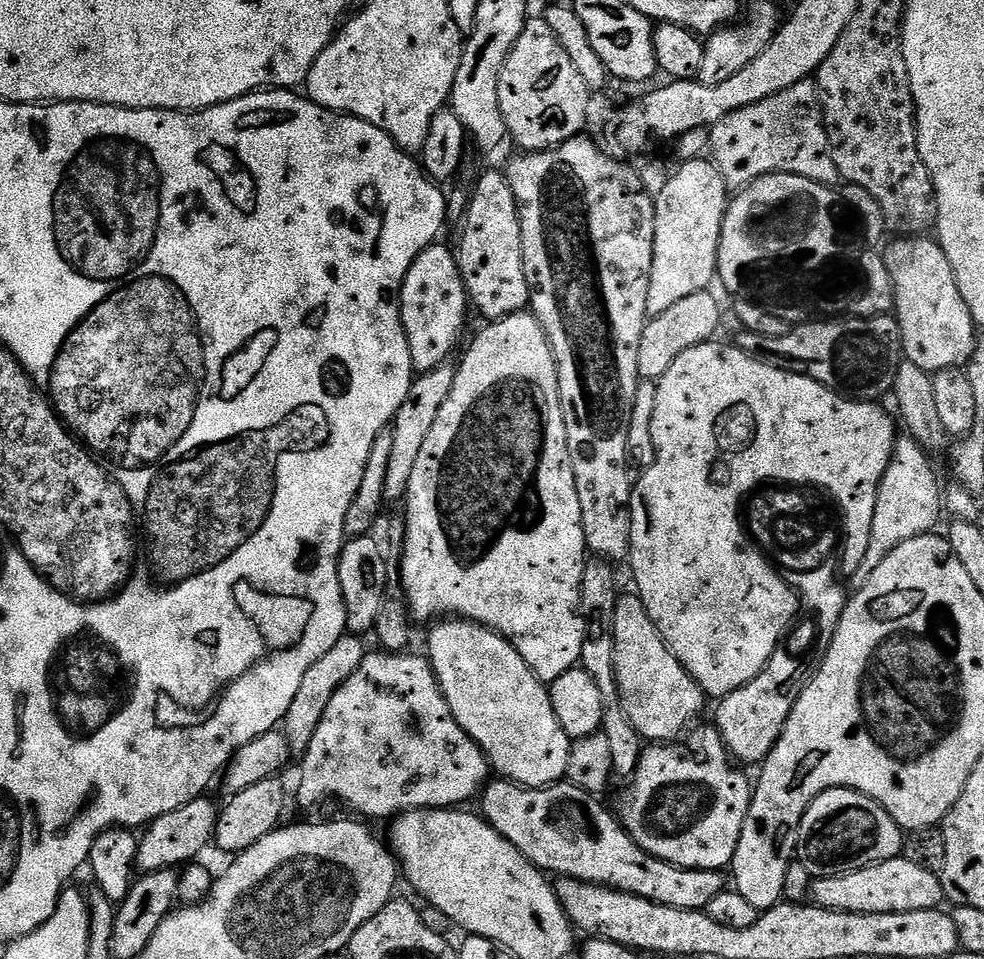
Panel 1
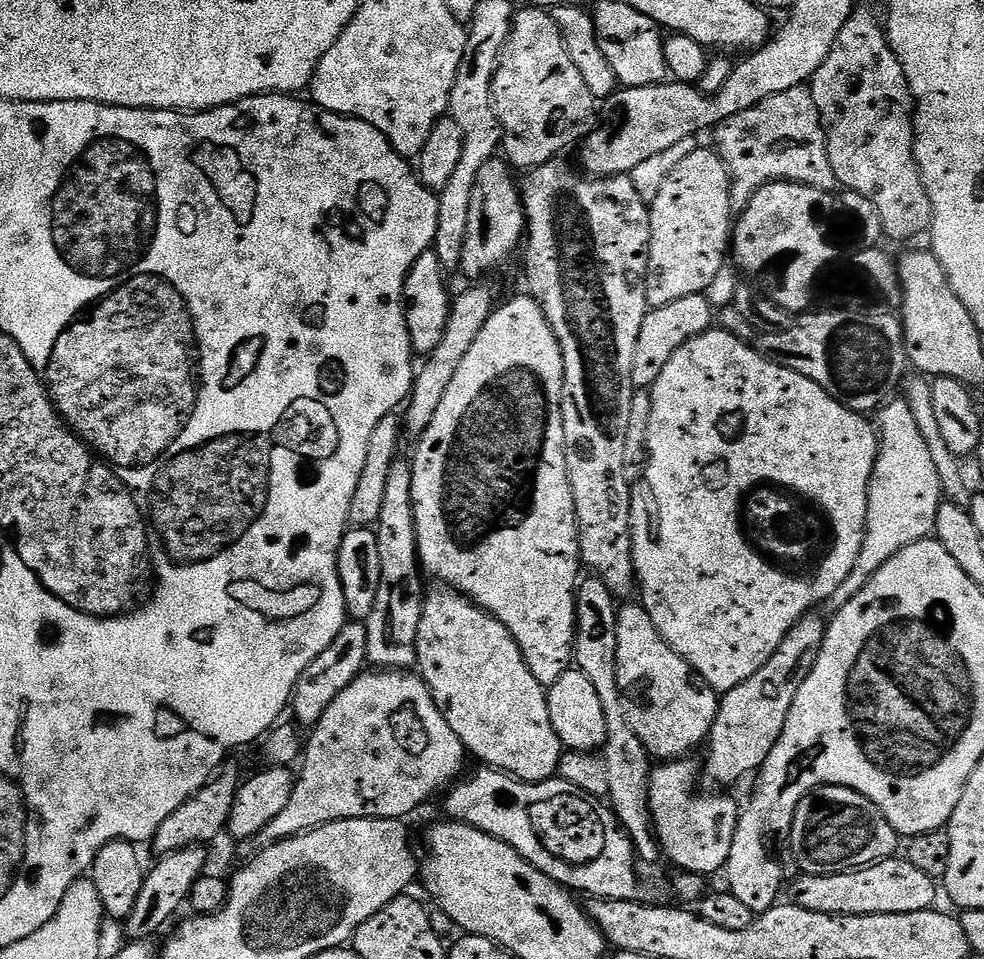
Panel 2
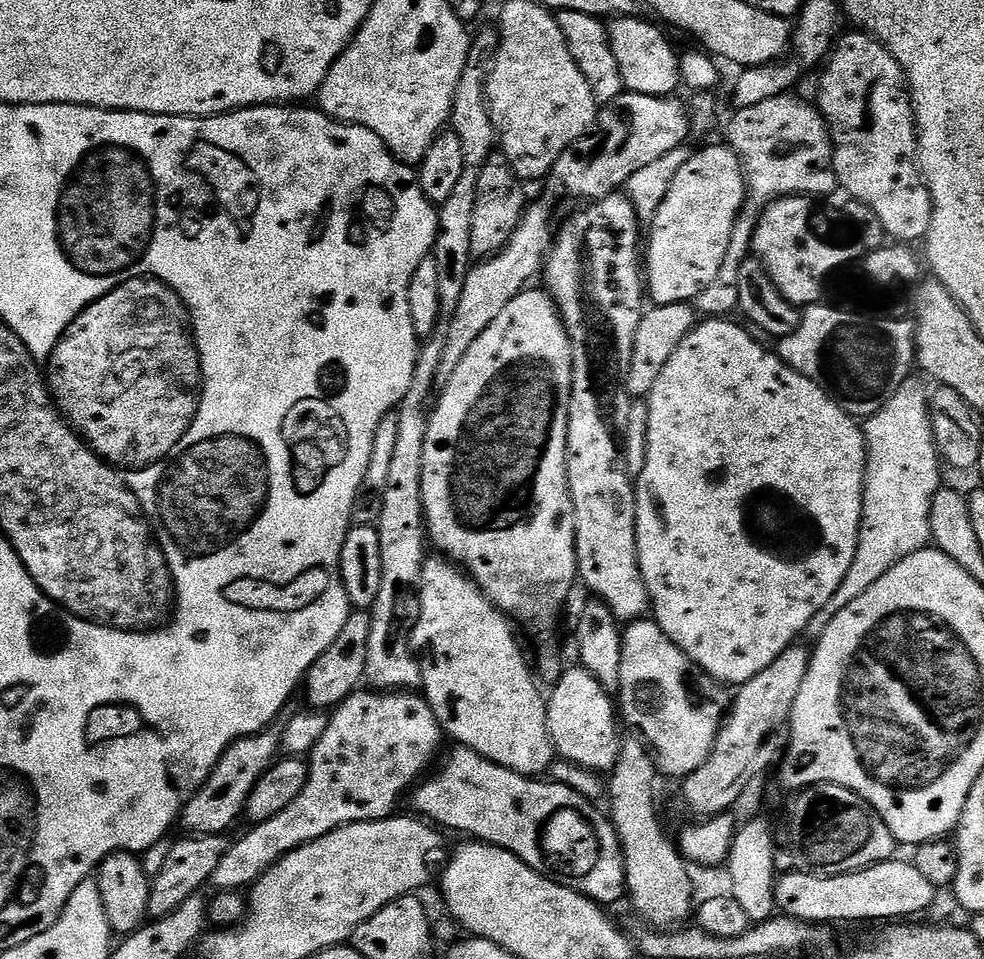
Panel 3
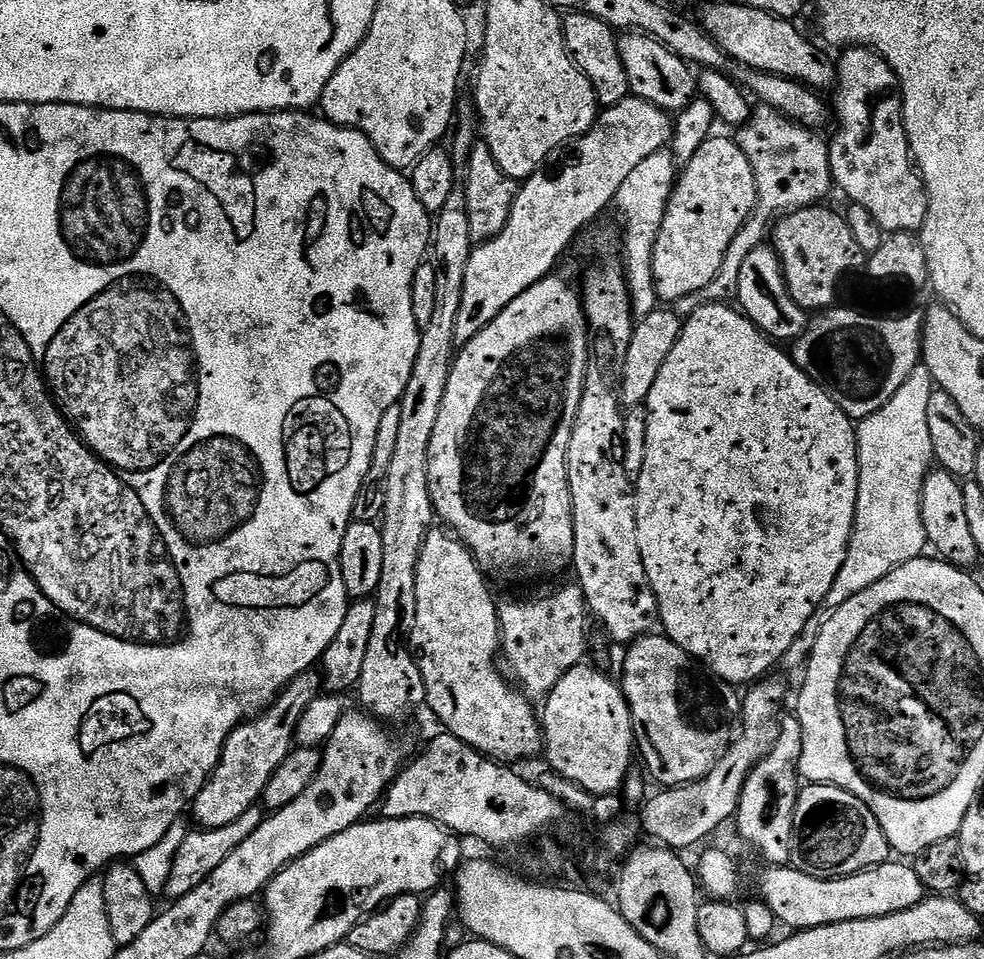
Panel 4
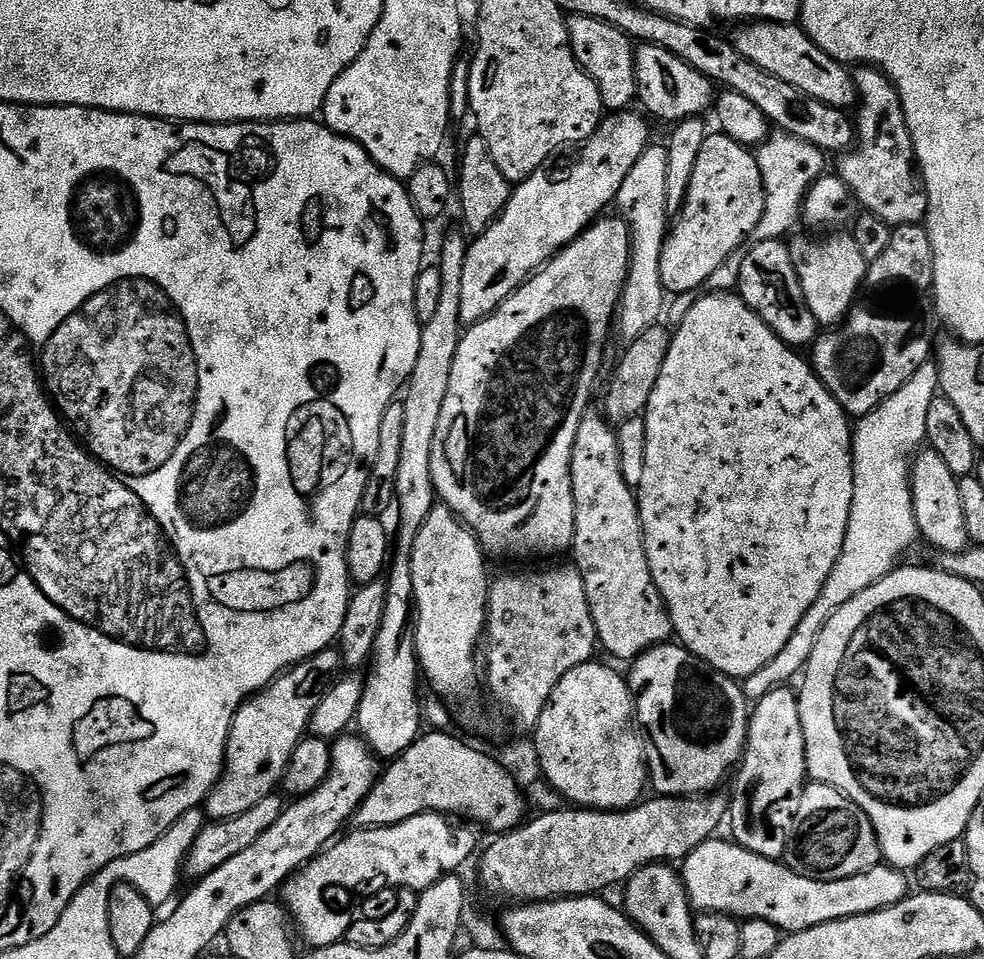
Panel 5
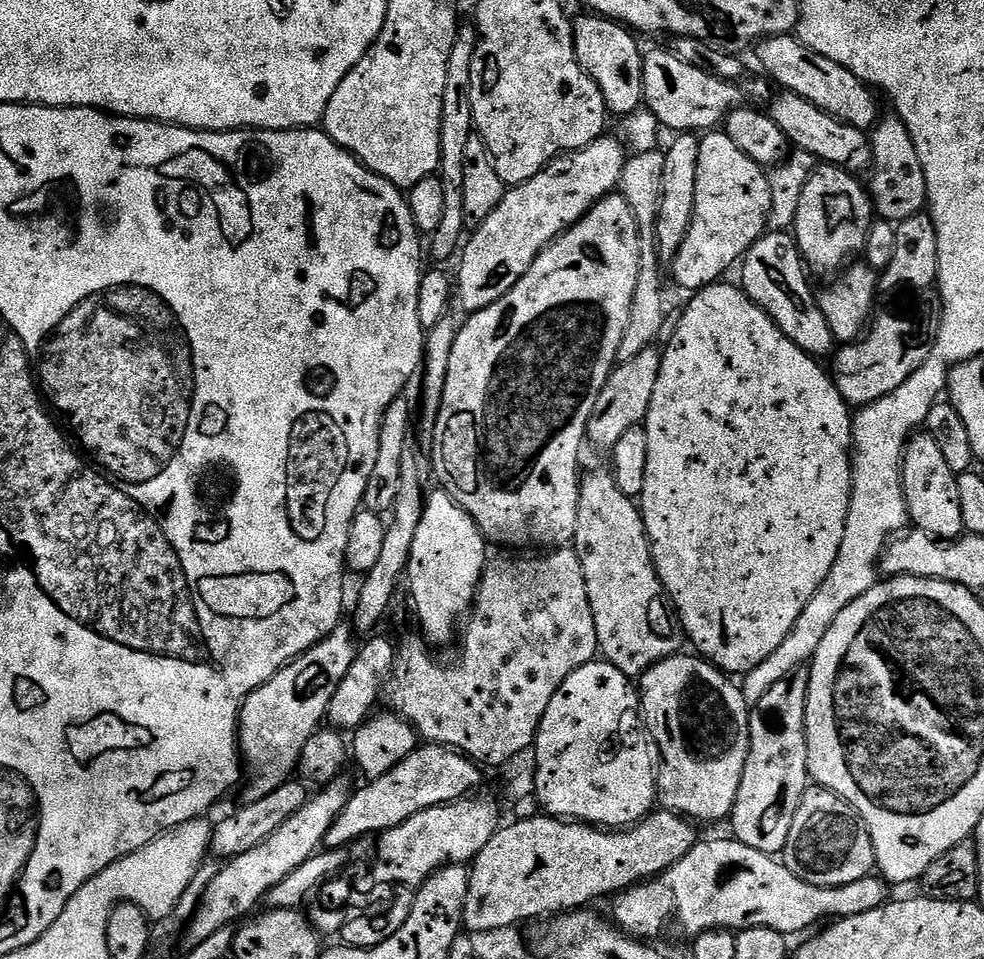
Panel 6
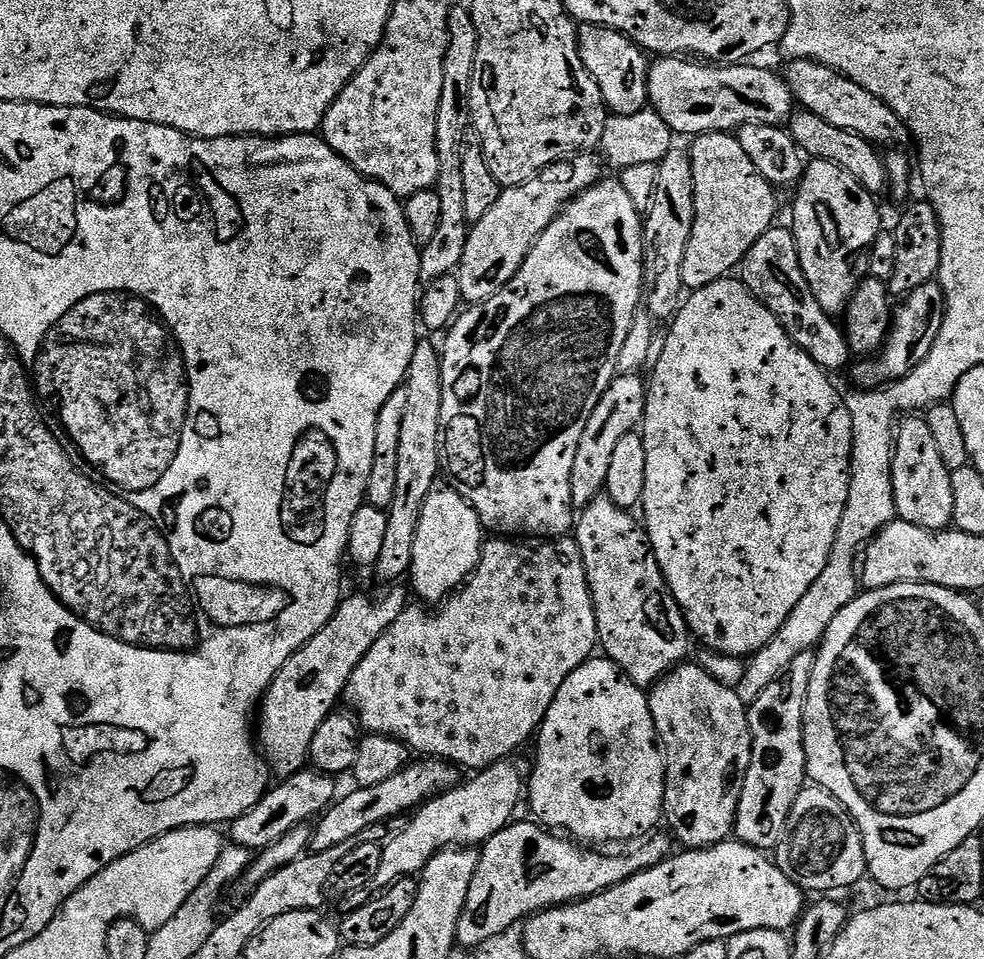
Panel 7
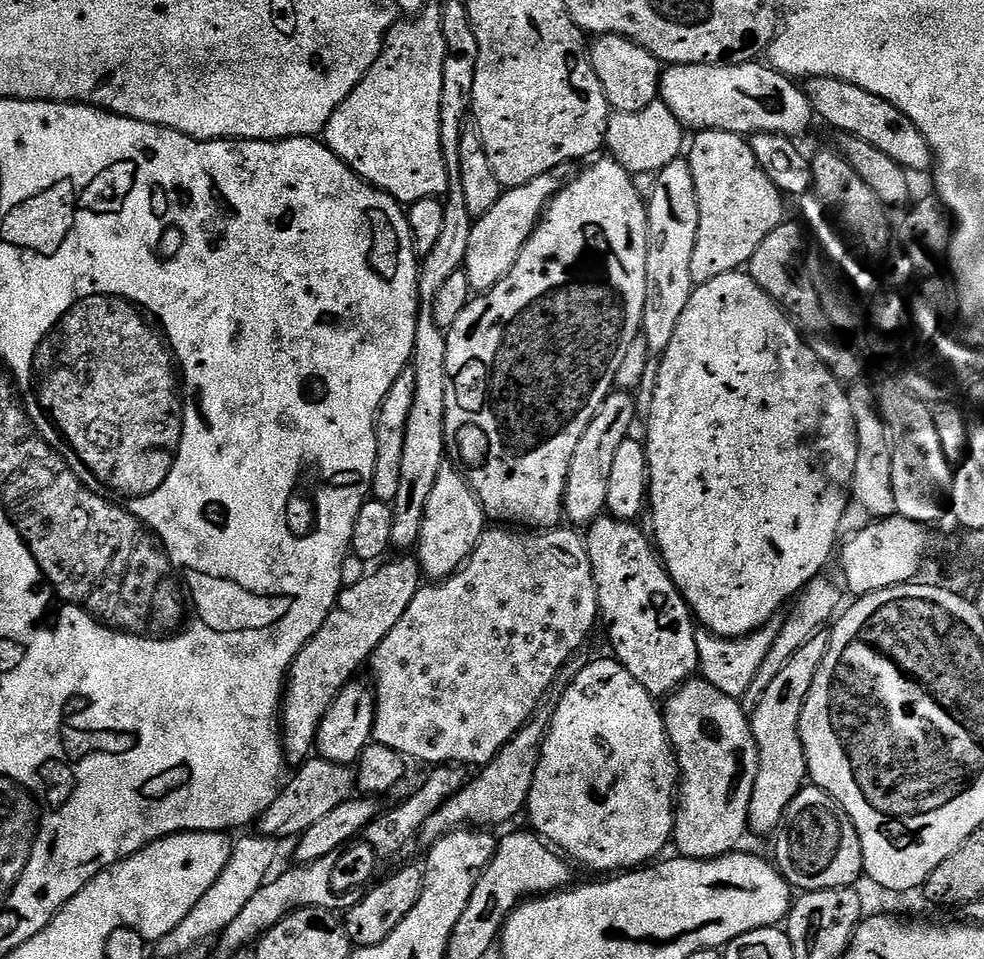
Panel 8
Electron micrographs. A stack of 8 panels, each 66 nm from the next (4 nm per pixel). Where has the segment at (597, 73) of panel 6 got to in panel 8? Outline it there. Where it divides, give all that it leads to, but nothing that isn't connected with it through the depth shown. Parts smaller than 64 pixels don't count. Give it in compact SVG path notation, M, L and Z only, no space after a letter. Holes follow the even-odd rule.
M600 34L587 49L588 60L602 86L612 112L637 112L646 110L660 95L661 61L642 46L624 36Z

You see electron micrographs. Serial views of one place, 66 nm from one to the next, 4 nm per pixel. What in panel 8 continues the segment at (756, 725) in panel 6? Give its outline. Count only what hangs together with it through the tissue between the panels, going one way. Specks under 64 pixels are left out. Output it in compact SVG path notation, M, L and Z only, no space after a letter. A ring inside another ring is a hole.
M824 630L809 638L802 649L796 651L794 657L786 662L774 681L770 682L758 708L750 714L752 736L759 750L758 774L755 776L748 811L749 829L753 833L773 835L779 829L790 802L805 787L808 763L805 761L805 750L801 742L801 710L822 658L829 648L829 638L830 634Z

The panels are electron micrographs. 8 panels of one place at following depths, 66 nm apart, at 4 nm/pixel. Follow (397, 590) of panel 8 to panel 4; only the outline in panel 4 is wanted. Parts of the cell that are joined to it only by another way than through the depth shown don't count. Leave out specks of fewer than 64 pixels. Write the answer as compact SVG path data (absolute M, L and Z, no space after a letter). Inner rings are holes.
M309 670L298 674L283 692L255 718L239 724L226 738L218 766L212 772L212 779L196 795L190 805L190 816L197 820L200 828L221 828L242 818L246 810L261 803L266 782L286 762L292 753L296 738L296 727L306 714L306 706L314 702L322 692L322 676L319 671Z

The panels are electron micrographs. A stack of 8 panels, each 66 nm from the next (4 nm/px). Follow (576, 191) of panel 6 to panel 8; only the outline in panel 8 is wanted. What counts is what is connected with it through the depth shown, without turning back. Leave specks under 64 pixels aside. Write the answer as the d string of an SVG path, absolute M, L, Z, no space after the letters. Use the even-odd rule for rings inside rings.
M567 167L555 168L553 172L534 178L534 182L526 182L526 186L501 191L494 207L473 223L462 269L466 278L470 278L473 293L489 292L495 284L502 282L502 278L506 278L506 274L510 274L514 262L518 262L522 246L540 223L548 203L560 193L569 179L568 171Z

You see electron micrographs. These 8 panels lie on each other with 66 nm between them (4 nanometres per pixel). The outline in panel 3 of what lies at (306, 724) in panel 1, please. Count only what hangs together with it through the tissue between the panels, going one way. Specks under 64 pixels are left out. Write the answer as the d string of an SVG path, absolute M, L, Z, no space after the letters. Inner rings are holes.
M352 610L346 618L346 626L338 633L338 638L326 646L326 650L310 666L302 681L302 692L308 695L307 707L312 710L331 710L339 706L351 692L357 691L364 680L366 670L366 650L370 650L371 611Z

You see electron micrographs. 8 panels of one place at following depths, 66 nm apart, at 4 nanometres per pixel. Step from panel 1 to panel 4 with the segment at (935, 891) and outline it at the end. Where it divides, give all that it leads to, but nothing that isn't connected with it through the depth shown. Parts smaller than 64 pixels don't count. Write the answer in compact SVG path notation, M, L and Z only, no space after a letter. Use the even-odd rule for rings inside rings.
M889 862L887 864L879 864L876 868L867 868L864 872L856 872L853 876L838 876L830 880L823 880L817 876L811 876L810 874L802 874L797 868L791 866L787 867L765 867L765 872L760 876L760 896L759 899L764 905L777 918L777 921L781 925L784 924L788 927L788 930L803 930L806 928L817 928L818 926L826 926L827 924L837 924L838 922L846 922L847 920L865 920L866 918L878 918L879 916L885 916L886 914L894 914L898 910L910 910L910 906L914 906L918 901L925 899L926 893L922 882L918 882L918 874L915 867L908 862L900 862L904 864L895 864L895 862Z

